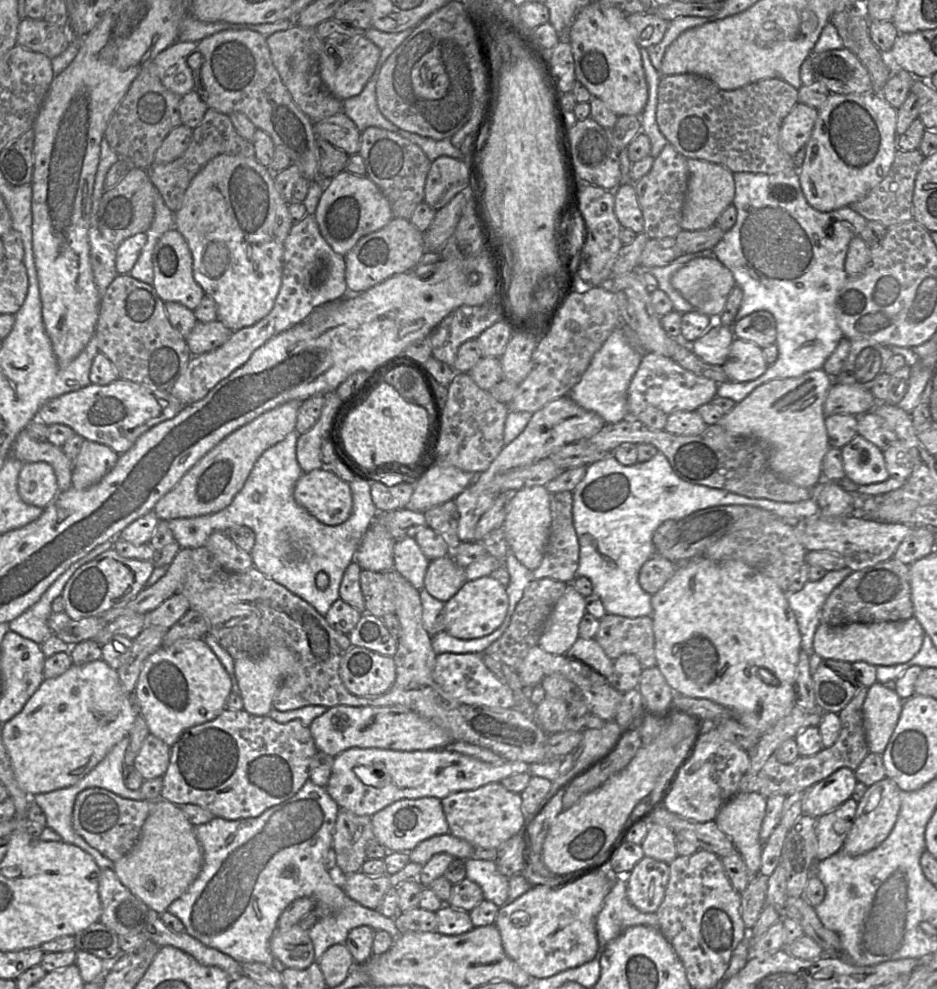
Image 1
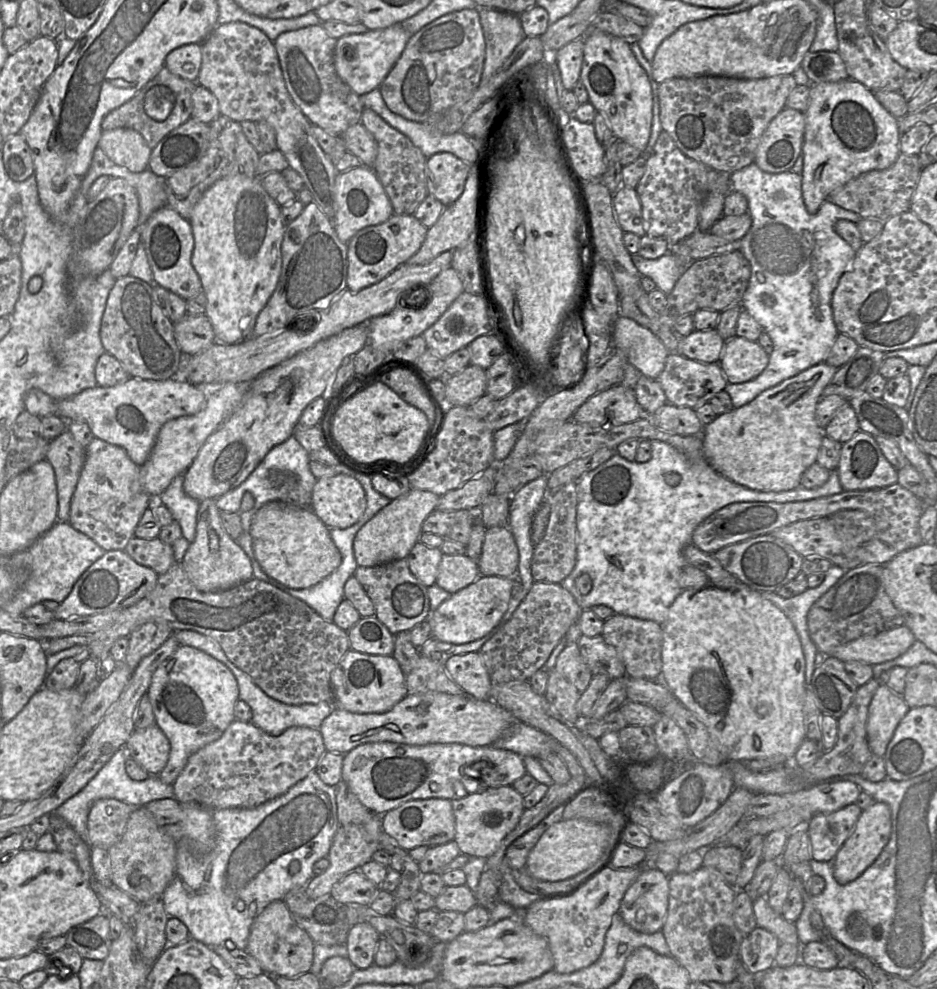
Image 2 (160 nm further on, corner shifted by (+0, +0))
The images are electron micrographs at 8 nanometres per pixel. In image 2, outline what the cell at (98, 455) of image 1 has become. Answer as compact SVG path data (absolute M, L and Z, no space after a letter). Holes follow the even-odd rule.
M95 437L86 448L85 462L71 499L69 524L94 540L106 552L125 550L129 541L135 537L135 529L142 515L152 503L153 498L144 491L140 482L140 466L130 459L124 448Z

